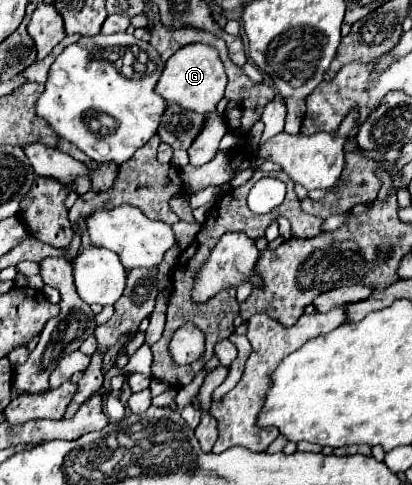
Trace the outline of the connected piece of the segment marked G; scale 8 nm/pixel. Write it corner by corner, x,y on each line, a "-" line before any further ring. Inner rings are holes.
189,43
167,59
165,71
163,71
155,91
169,103
179,103
181,107
187,107
191,111
217,113
217,103
223,99
225,85
227,85
227,75
223,71
219,53
209,45

